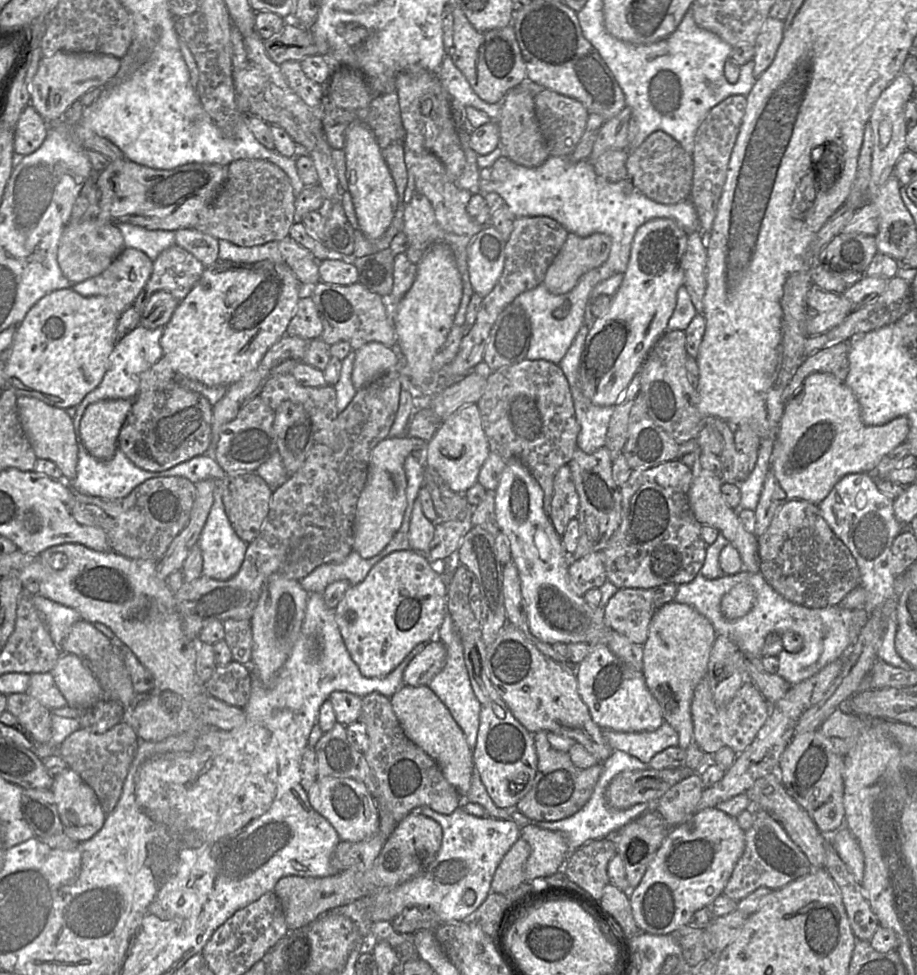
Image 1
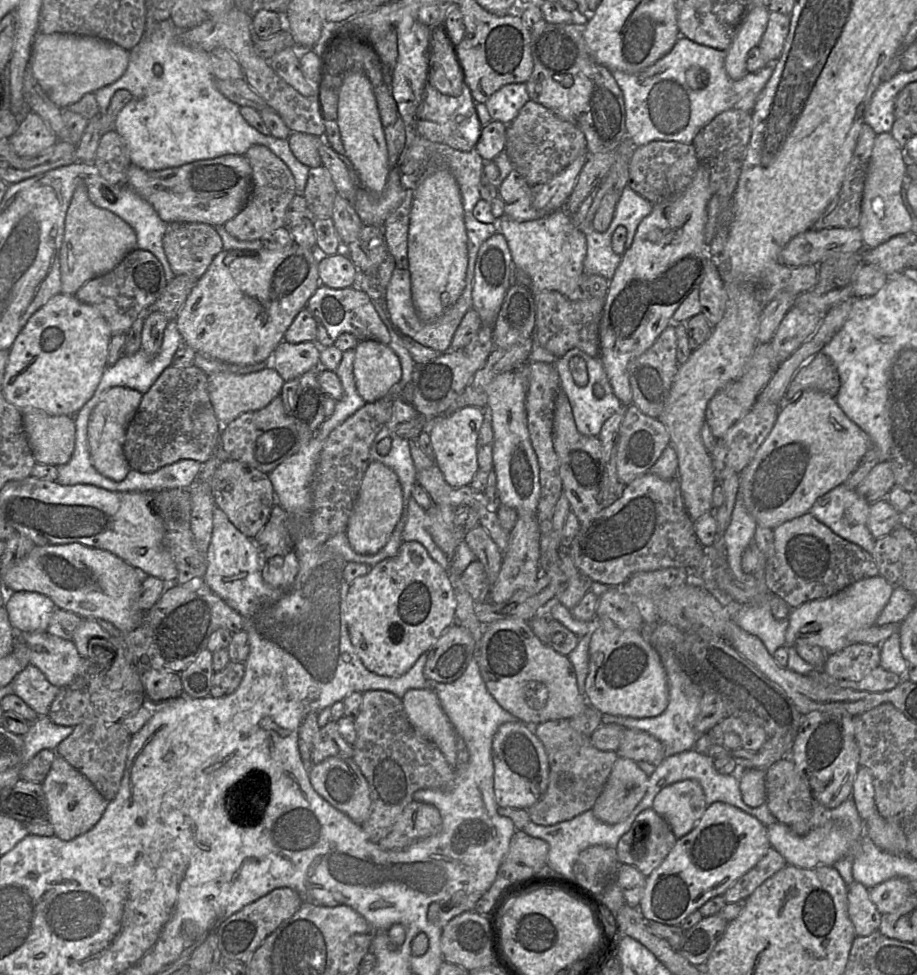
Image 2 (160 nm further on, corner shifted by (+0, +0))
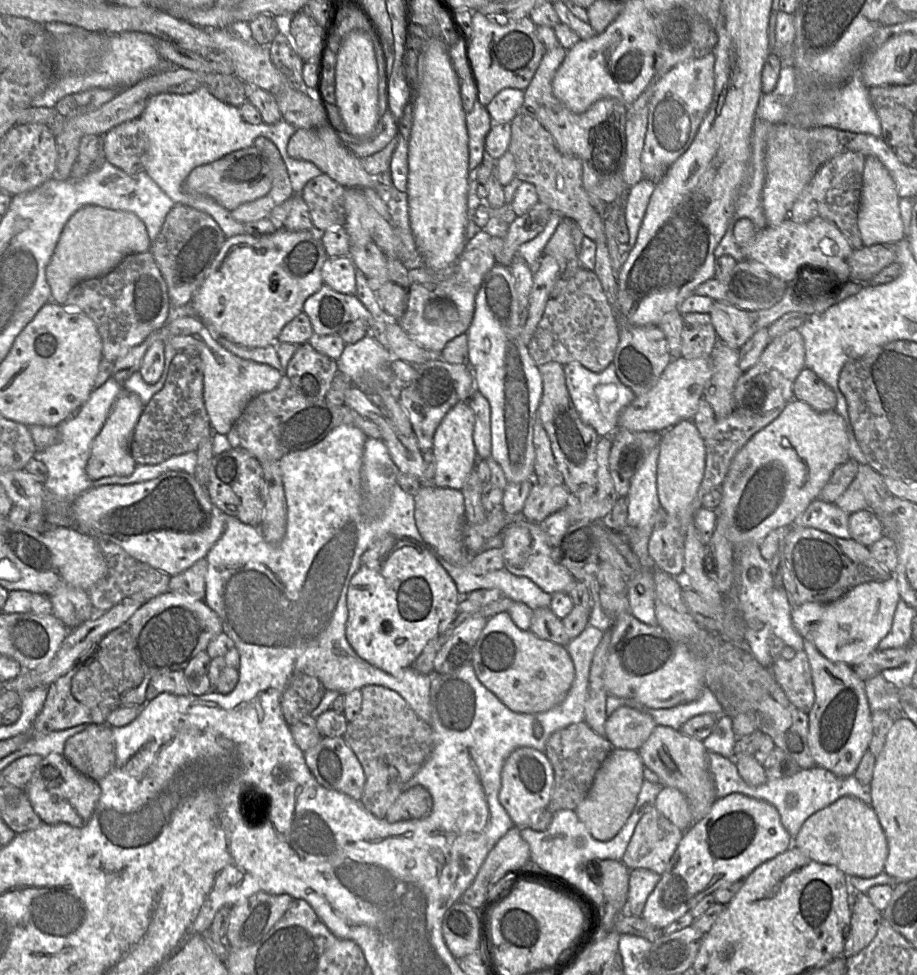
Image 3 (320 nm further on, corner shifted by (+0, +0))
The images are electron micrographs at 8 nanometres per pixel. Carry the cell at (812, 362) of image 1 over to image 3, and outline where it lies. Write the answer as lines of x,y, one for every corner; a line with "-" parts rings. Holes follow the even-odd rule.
805,367
793,386
794,399
807,403
817,412
835,410
837,399
834,391
813,370

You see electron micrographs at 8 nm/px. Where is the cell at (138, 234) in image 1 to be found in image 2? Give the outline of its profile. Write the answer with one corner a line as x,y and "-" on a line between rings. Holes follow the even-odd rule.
99,172
98,174
101,178
101,182
97,190
97,201
93,204
98,208
106,209
114,213
128,223
136,232
137,249
147,250
155,255
161,262
167,283
173,280
175,275
172,272
168,259
165,255
162,242
167,228
167,223
162,221
153,206
138,195
133,189
127,185
122,187
113,186
107,182

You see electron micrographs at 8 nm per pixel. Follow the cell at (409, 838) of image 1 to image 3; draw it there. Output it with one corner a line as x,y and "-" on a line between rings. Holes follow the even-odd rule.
418,785
403,791
387,812
386,820
396,823
408,820
423,820
433,809
429,791

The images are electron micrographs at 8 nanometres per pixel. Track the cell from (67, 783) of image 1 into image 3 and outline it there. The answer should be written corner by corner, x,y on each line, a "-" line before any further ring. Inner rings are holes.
51,753
42,758
31,779
22,789
43,823
65,823
77,828
88,823
102,793
98,782
80,773
58,753

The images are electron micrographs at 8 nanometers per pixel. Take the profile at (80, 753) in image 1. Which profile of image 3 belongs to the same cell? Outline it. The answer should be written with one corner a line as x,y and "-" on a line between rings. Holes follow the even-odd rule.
107,723
87,725
83,731
67,739
62,755
80,773
100,782
110,773
116,761
112,728

